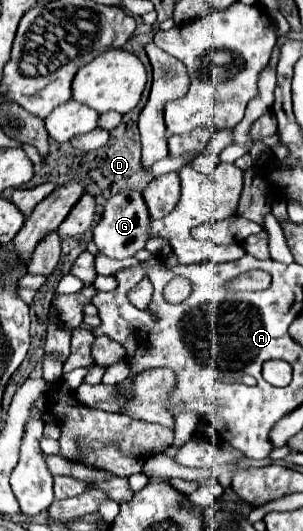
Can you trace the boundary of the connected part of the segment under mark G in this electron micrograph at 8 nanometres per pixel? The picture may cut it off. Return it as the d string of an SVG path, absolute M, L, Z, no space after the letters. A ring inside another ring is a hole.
M123 191L107 199L105 211L101 221L93 229L93 241L101 253L113 259L133 257L139 249L145 247L149 239L149 213L145 211L145 201L141 199L139 191Z

